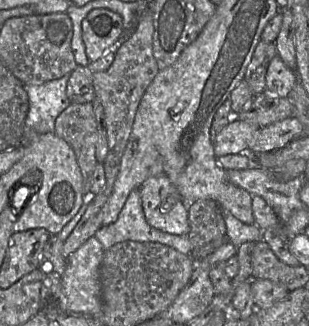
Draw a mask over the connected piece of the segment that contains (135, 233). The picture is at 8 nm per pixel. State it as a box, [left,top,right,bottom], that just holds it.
[95,188,193,255]

